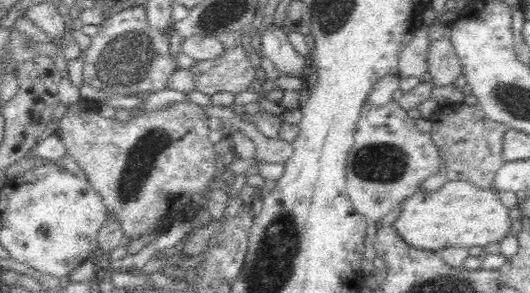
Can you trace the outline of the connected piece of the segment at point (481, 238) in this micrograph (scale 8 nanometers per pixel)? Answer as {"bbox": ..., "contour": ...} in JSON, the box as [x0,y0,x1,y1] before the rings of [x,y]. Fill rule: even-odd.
{"bbox":[394,182,514,252],"contour":[[[446,182],[436,192],[418,190],[402,202],[402,216],[394,228],[398,236],[416,250],[438,252],[444,248],[488,248],[488,244],[500,244],[512,234],[514,220],[506,206],[500,204],[498,194],[482,190],[470,182]]]}

